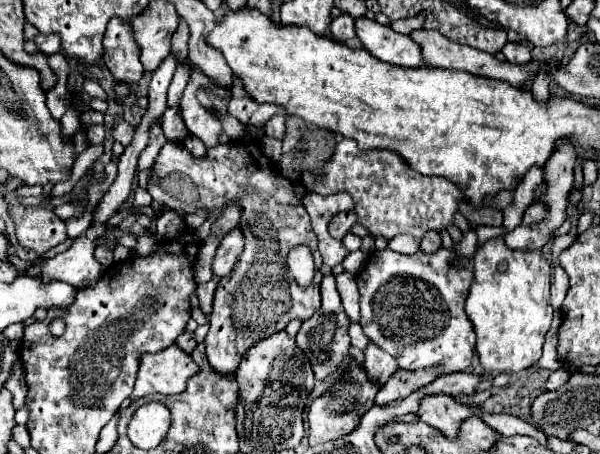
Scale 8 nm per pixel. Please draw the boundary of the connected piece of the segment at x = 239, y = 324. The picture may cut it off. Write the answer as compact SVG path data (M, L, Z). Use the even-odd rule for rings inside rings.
M246 137L228 145L218 145L214 149L208 149L208 155L204 159L194 159L185 146L168 141L160 150L154 165L150 167L148 193L152 195L154 201L162 203L166 209L182 209L184 213L192 213L196 209L216 209L216 207L228 205L236 197L240 199L240 205L242 205L240 225L246 235L246 247L240 255L240 263L236 263L236 269L230 273L230 277L220 279L220 287L216 289L216 295L214 295L214 309L210 313L210 331L204 341L206 359L216 373L234 377L238 371L238 365L244 359L244 353L252 345L274 335L276 331L282 331L292 319L302 319L302 321L308 319L321 306L320 285L324 276L319 268L323 261L318 251L316 233L312 231L310 215L304 209L302 201L296 197L294 183L276 171L270 159L262 155L260 145L256 141ZM296 243L308 243L316 257L316 279L310 285L310 289L300 289L300 285L292 279L286 267L286 253Z

